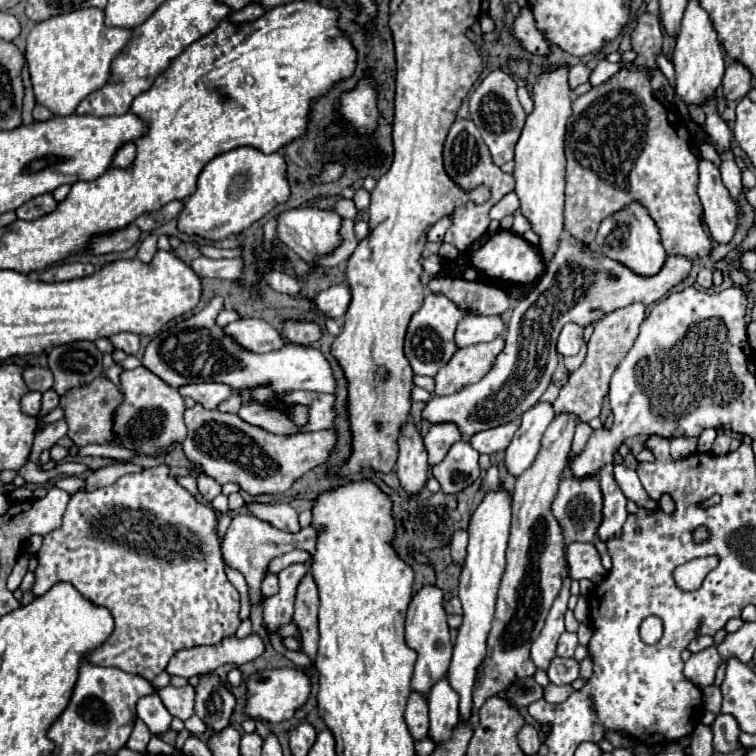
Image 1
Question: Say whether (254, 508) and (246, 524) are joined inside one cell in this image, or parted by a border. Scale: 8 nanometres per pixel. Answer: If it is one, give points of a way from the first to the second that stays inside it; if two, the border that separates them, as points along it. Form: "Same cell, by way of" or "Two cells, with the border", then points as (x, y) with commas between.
Two cells, with the border (251, 514), (262, 521), (266, 521), (266, 523), (270, 523), (272, 527), (287, 531), (288, 533), (299, 533), (301, 528)

